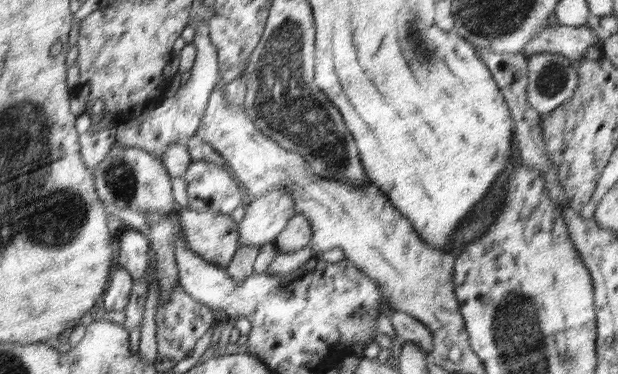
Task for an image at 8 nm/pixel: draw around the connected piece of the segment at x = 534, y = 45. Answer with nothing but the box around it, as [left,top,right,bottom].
[522,24,598,61]

